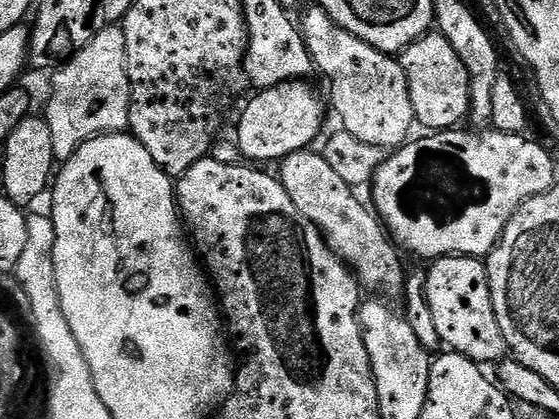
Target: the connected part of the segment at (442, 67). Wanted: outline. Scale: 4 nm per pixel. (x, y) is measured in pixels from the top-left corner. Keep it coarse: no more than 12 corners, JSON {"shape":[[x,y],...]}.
{"shape":[[443,35],[403,60],[416,123],[456,129],[469,75]]}

